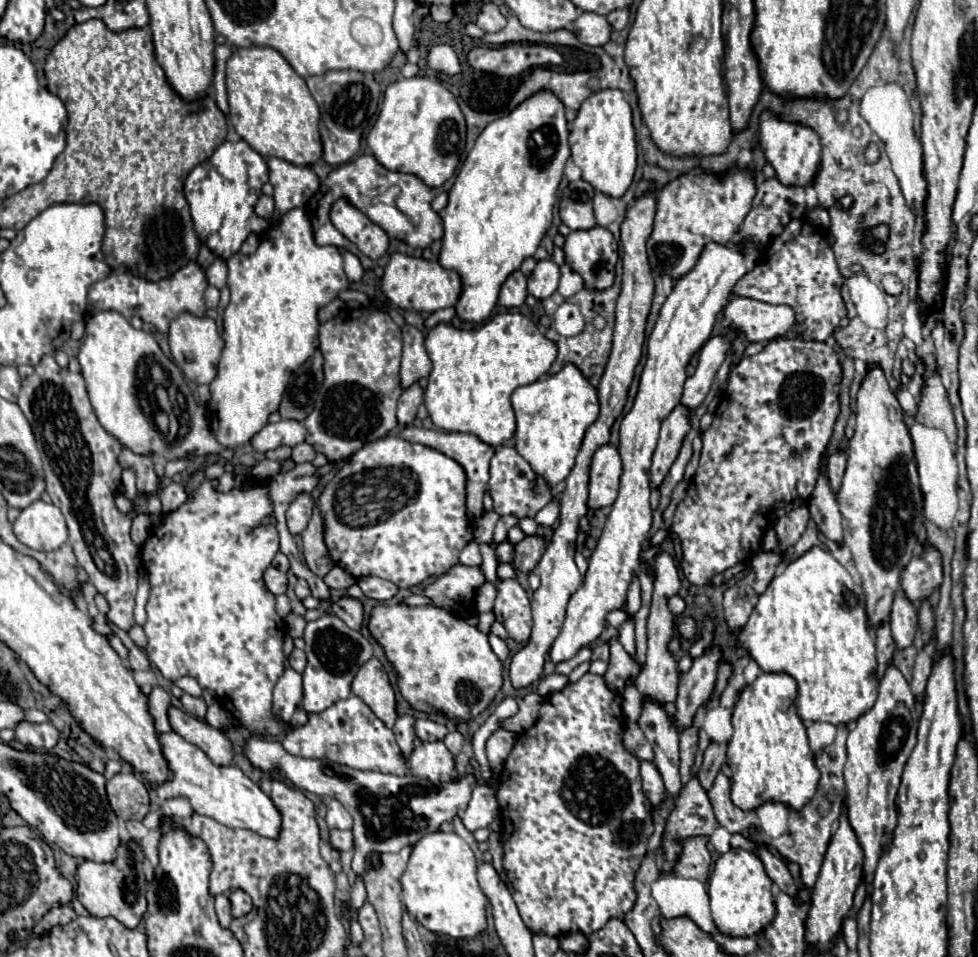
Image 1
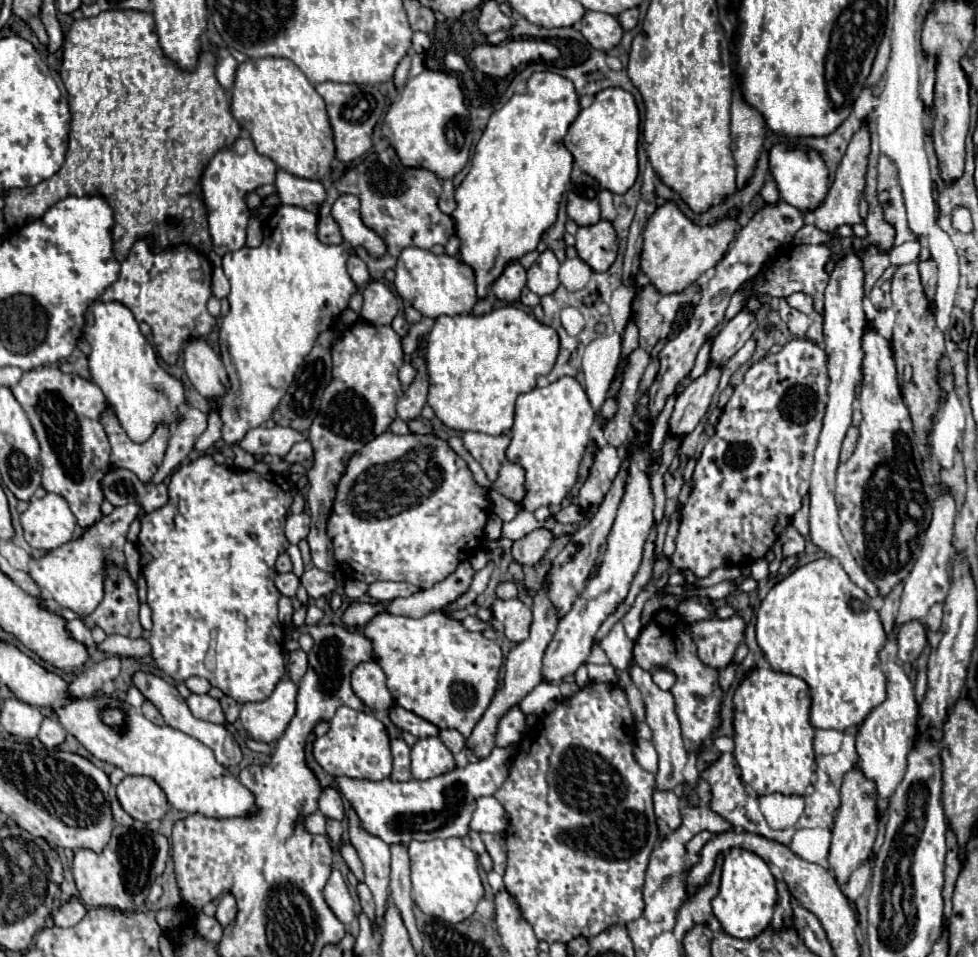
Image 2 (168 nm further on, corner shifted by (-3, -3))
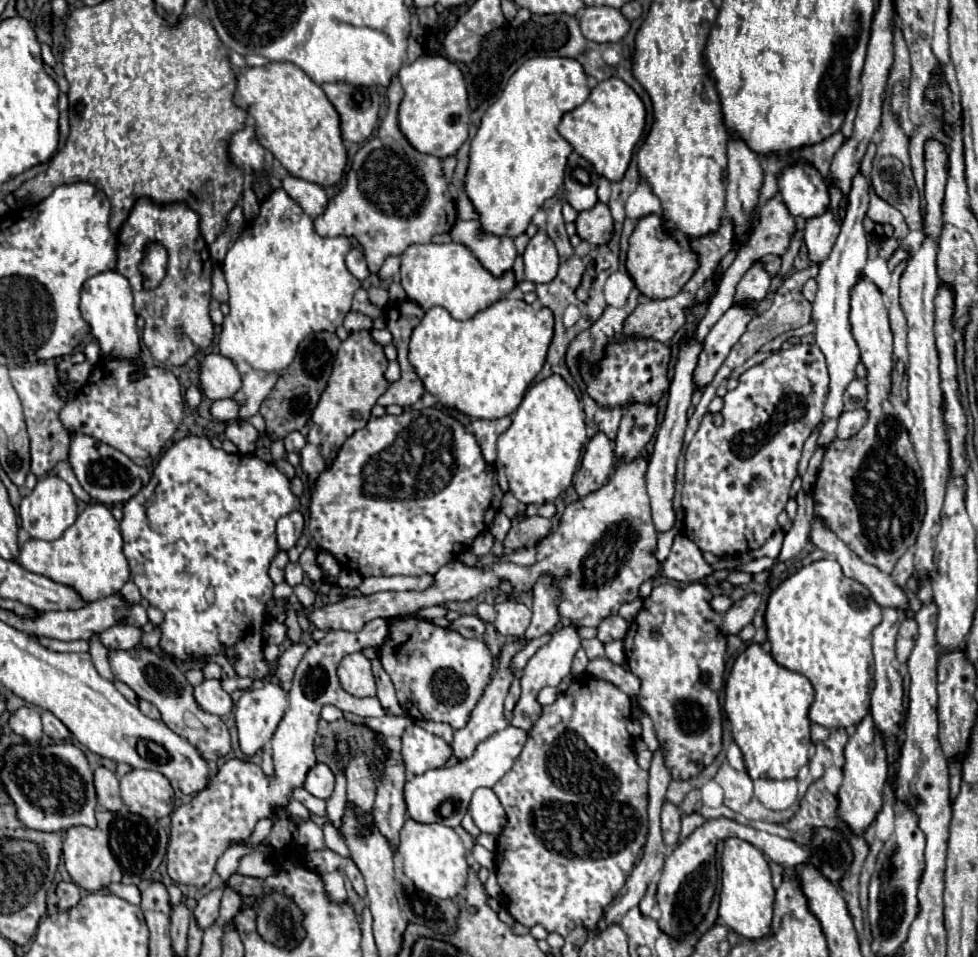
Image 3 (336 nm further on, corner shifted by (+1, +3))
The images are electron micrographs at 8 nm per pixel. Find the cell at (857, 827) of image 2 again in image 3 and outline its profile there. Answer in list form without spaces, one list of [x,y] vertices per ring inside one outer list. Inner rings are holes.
[[[868,713],[860,725],[856,725],[854,735],[846,745],[846,763],[844,763],[844,781],[838,791],[838,815],[846,821],[856,833],[864,833],[868,825],[874,821],[876,813],[882,807],[882,791],[888,779],[888,761],[886,761],[886,745],[884,737],[876,733],[876,725],[872,715]]]

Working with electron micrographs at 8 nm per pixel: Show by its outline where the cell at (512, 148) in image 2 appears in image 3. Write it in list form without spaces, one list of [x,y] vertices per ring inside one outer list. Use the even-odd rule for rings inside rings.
[[[532,57],[488,107],[472,139],[466,175],[466,195],[478,211],[484,231],[508,237],[524,233],[542,203],[562,187],[572,145],[556,127],[564,113],[586,101],[590,93],[586,83],[582,65],[572,57]]]

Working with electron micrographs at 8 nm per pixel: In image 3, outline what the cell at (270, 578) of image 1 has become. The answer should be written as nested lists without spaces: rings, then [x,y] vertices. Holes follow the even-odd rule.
[[[288,563],[286,565],[286,583],[288,585],[298,585],[298,583],[302,583],[302,577],[304,577],[304,571],[300,569],[300,565],[298,563]]]

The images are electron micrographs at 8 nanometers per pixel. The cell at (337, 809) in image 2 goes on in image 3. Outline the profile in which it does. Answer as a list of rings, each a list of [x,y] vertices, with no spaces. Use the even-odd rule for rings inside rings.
[[[316,763],[306,773],[304,789],[310,791],[314,797],[320,797],[320,799],[326,801],[332,795],[332,789],[334,789],[334,773],[330,771],[330,767],[326,763]]]

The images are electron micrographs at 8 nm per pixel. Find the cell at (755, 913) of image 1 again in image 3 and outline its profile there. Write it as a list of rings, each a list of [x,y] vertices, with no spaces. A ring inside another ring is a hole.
[[[738,837],[726,839],[722,853],[722,893],[720,893],[720,919],[746,939],[760,939],[768,935],[772,925],[774,887],[768,861],[760,849]]]

